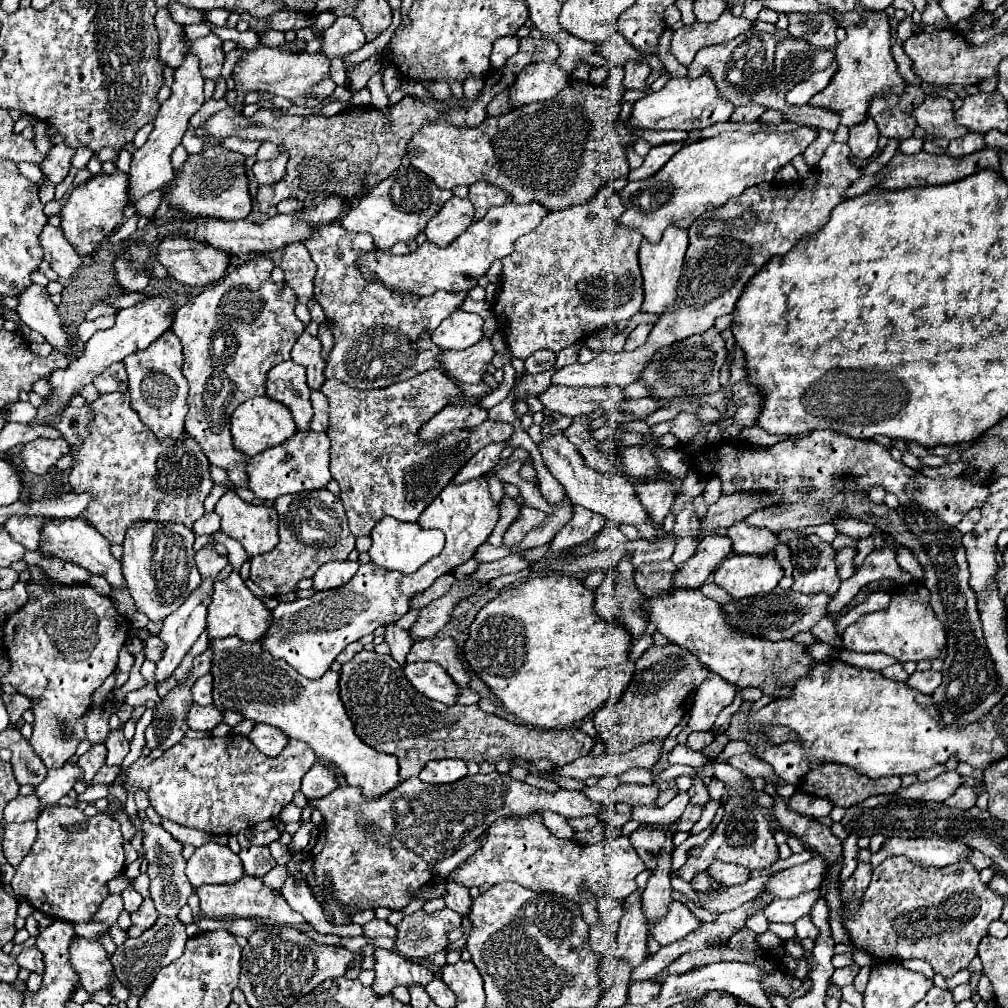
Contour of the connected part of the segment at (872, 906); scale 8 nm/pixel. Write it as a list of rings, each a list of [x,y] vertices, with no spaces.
[[[899,857],[885,859],[871,877],[871,885],[863,895],[863,905],[857,915],[841,917],[843,927],[849,931],[853,945],[867,951],[875,961],[903,961],[903,959],[923,959],[929,961],[933,971],[951,977],[961,969],[967,969],[971,959],[977,955],[979,941],[987,935],[989,923],[1001,917],[1003,899],[981,883],[979,873],[971,863],[955,863],[947,867],[921,867]]]

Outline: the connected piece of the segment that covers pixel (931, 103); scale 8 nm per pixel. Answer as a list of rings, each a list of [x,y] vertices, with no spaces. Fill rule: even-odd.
[[[927,95],[921,105],[913,107],[913,117],[917,119],[917,125],[921,129],[925,129],[927,135],[933,135],[933,137],[957,139],[957,137],[969,133],[965,127],[961,127],[953,121],[951,101],[943,99],[943,97]]]

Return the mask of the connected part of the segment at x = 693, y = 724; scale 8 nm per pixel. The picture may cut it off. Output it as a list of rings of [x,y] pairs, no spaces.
[[[709,671],[707,679],[699,685],[695,693],[695,705],[691,709],[691,719],[687,727],[681,731],[676,740],[678,743],[685,743],[687,735],[693,731],[711,731],[713,723],[721,709],[733,703],[737,693],[737,687],[727,683],[725,679],[717,677],[713,671]]]

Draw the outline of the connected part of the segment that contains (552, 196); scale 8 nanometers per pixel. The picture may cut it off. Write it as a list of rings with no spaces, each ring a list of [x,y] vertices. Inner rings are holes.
[[[571,81],[569,87],[557,93],[553,99],[529,103],[499,117],[487,117],[479,127],[459,129],[449,125],[447,121],[427,123],[409,141],[407,155],[411,159],[411,165],[429,175],[441,189],[453,189],[455,185],[473,185],[475,181],[487,181],[495,187],[509,191],[515,203],[537,201],[549,207],[551,211],[587,203],[601,189],[601,185],[605,185],[611,179],[629,175],[627,153],[615,133],[615,111],[611,111],[609,89],[605,85],[591,85],[583,81]],[[571,159],[573,169],[561,167],[569,165]]]

